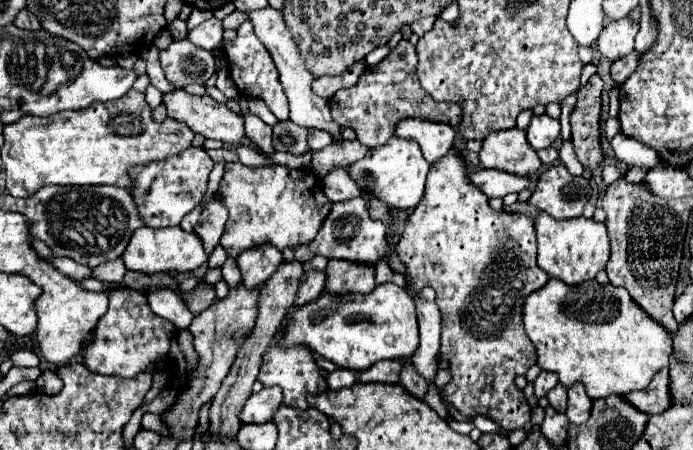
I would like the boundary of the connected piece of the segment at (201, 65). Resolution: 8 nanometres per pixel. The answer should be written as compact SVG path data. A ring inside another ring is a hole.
M174 39L168 49L160 51L160 65L166 79L176 87L188 83L204 85L214 73L212 53L190 45L186 39Z

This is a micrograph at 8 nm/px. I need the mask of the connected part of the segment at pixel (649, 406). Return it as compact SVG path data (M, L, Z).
M662 369L662 373L658 373L658 377L654 377L654 381L650 383L650 389L630 393L630 395L626 395L626 399L634 407L638 407L640 411L644 411L648 415L656 415L656 413L670 409L672 407L672 395L670 395L668 369Z

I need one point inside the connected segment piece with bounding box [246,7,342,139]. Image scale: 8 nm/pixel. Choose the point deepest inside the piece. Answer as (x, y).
(306, 109)

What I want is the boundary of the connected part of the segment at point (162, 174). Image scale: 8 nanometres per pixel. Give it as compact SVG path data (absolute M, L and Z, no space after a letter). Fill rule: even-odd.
M188 147L166 161L154 161L150 165L144 165L142 169L132 169L132 177L134 177L132 197L144 221L150 227L180 225L182 217L190 213L194 205L204 199L208 175L212 167L214 167L214 161L208 157L204 147Z

